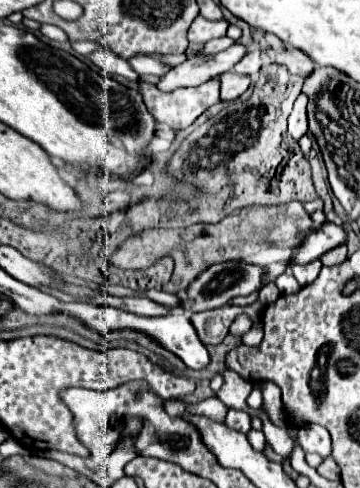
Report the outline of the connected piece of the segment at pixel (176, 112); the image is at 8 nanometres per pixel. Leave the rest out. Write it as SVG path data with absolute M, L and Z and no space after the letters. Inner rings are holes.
M210 79L196 89L180 89L178 93L160 93L150 85L140 85L146 107L156 121L168 123L172 129L190 127L208 107L220 101L220 79Z

